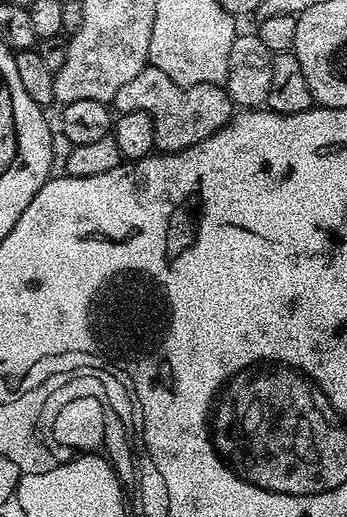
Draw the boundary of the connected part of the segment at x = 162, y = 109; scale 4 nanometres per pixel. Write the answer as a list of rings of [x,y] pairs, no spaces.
[[[146,66],[131,78],[131,82],[126,82],[111,104],[118,113],[143,110],[151,114],[155,122],[155,149],[158,153],[187,150],[187,146],[195,146],[195,142],[211,138],[211,134],[218,132],[235,115],[233,99],[222,85],[200,84],[184,88],[171,82],[163,70],[152,66]]]

